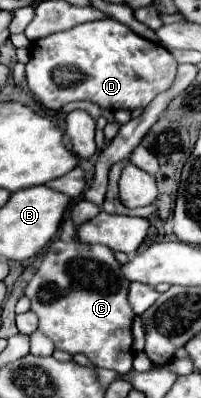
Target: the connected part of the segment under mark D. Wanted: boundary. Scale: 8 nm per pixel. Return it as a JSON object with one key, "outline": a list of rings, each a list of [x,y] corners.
{"outline":[[[113,18],[83,22],[71,30],[55,32],[35,40],[31,46],[31,60],[27,62],[29,90],[33,92],[37,102],[41,102],[45,108],[53,112],[61,112],[61,108],[67,102],[77,100],[89,100],[109,110],[145,108],[157,94],[171,88],[175,74],[177,74],[177,60],[173,58],[171,52],[167,52],[163,46],[155,42],[137,36],[129,26]]]}

